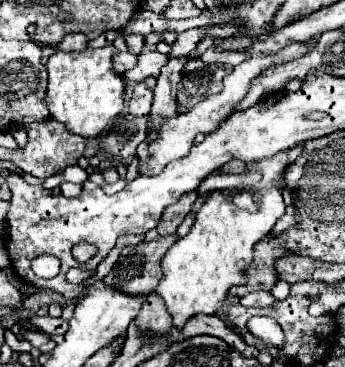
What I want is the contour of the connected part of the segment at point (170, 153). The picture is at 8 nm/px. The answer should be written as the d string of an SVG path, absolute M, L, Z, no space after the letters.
M312 37L312 41L288 45L288 49L282 49L282 51L276 53L276 55L264 55L264 53L260 53L260 55L250 55L244 63L236 65L236 67L232 69L232 73L228 73L228 75L224 77L224 89L222 89L220 93L202 99L200 103L192 105L186 113L180 113L178 117L168 119L168 121L160 127L160 137L148 147L152 159L150 159L148 163L140 163L140 173L142 173L142 175L156 175L156 173L160 173L170 161L188 155L188 153L190 153L190 147L192 147L192 141L194 141L194 137L196 137L198 133L204 133L204 135L212 133L212 131L218 129L232 113L236 113L236 105L248 95L248 91L250 91L250 87L252 87L252 81L254 81L258 75L262 75L262 73L264 73L266 69L270 69L270 67L284 65L284 63L290 63L290 61L306 55L316 41L318 41L318 37Z

